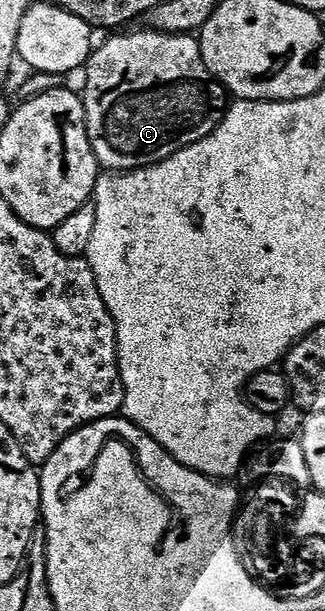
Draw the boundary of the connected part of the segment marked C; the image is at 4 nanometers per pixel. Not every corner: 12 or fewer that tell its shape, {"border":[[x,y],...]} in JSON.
{"border":[[193,35],[105,37],[82,89],[108,172],[213,134],[226,91]]}

